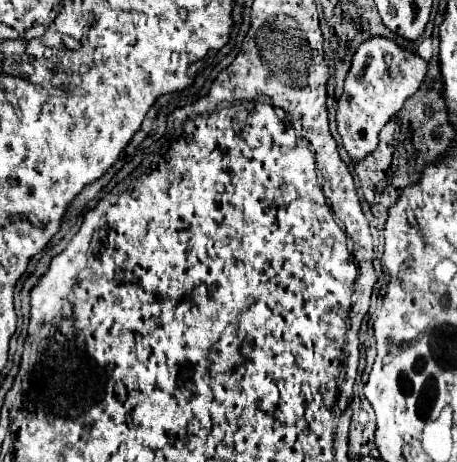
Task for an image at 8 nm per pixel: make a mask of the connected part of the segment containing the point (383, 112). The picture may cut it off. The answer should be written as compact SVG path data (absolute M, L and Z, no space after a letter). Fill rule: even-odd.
M371 37L369 41L361 43L361 47L357 49L357 53L353 57L353 65L351 65L351 69L347 73L343 95L337 101L337 131L341 135L344 148L353 161L361 161L361 159L365 159L367 155L377 149L379 131L401 109L405 99L411 97L419 89L425 71L427 71L427 63L417 53L401 49L393 39Z

